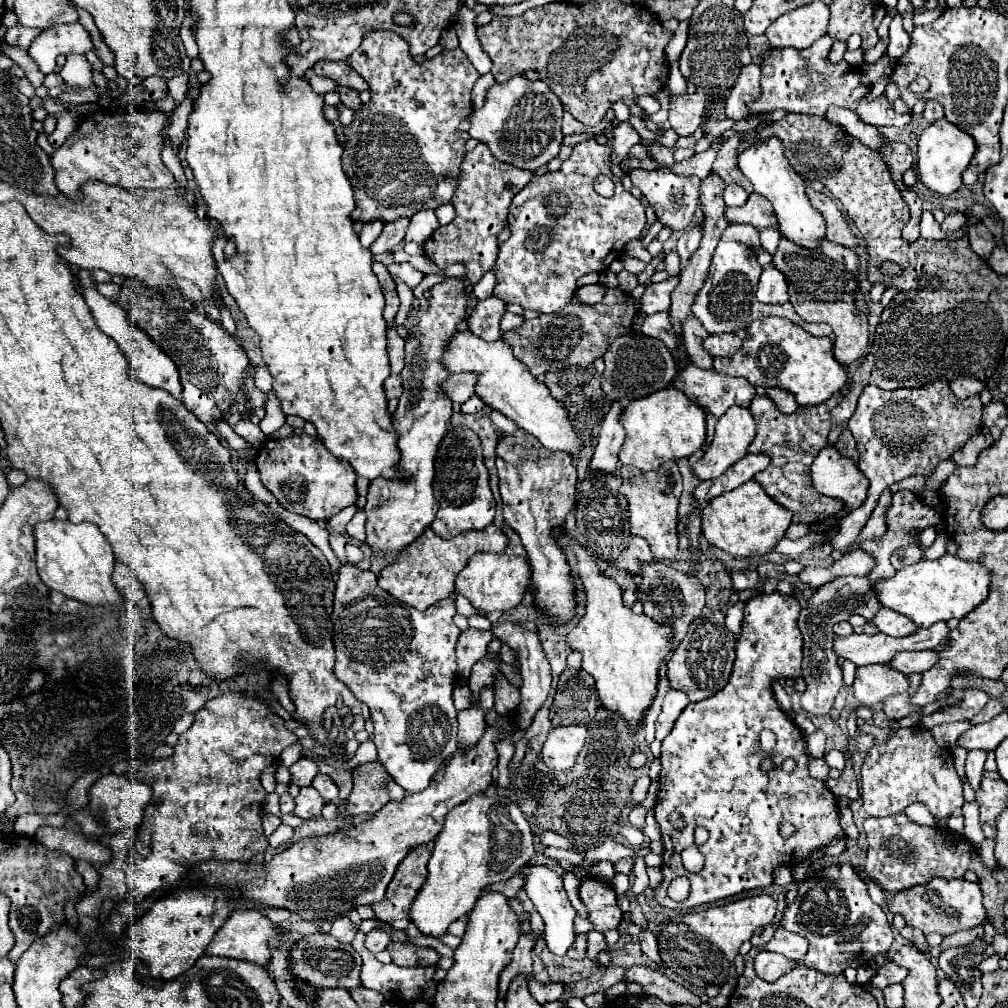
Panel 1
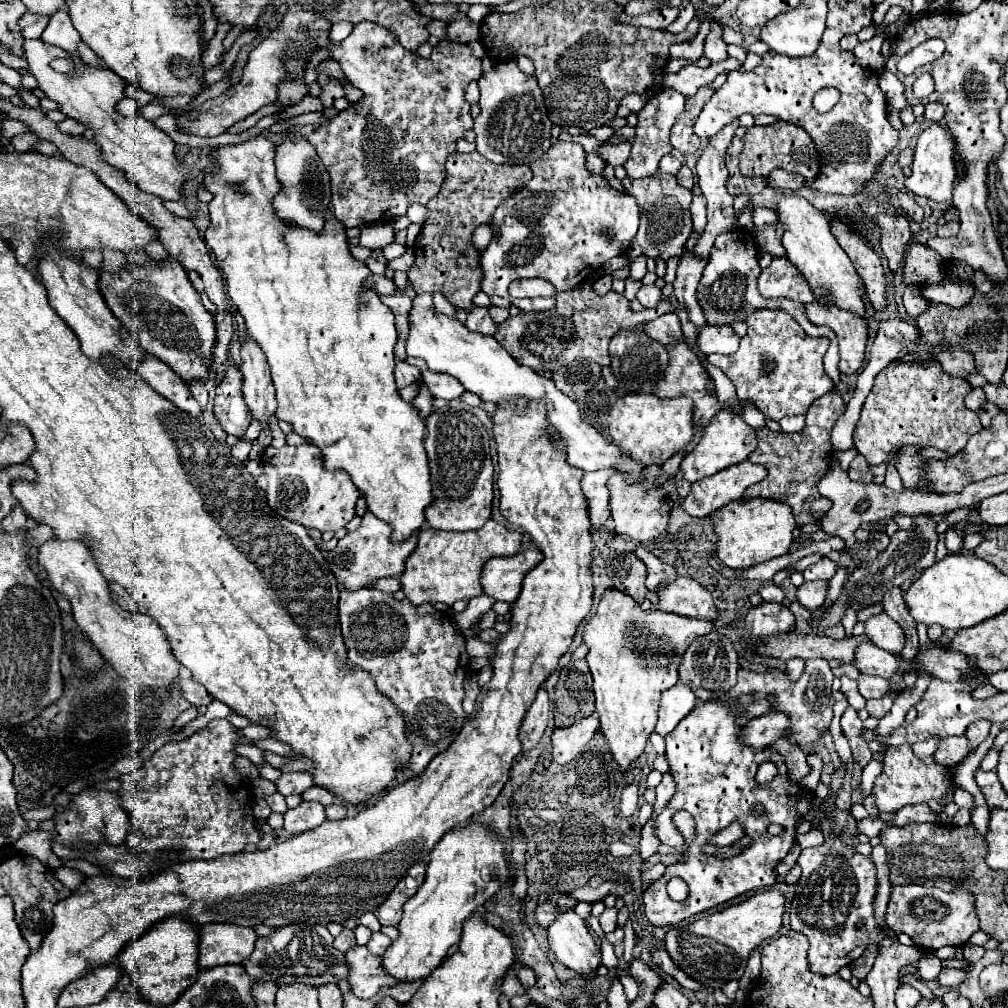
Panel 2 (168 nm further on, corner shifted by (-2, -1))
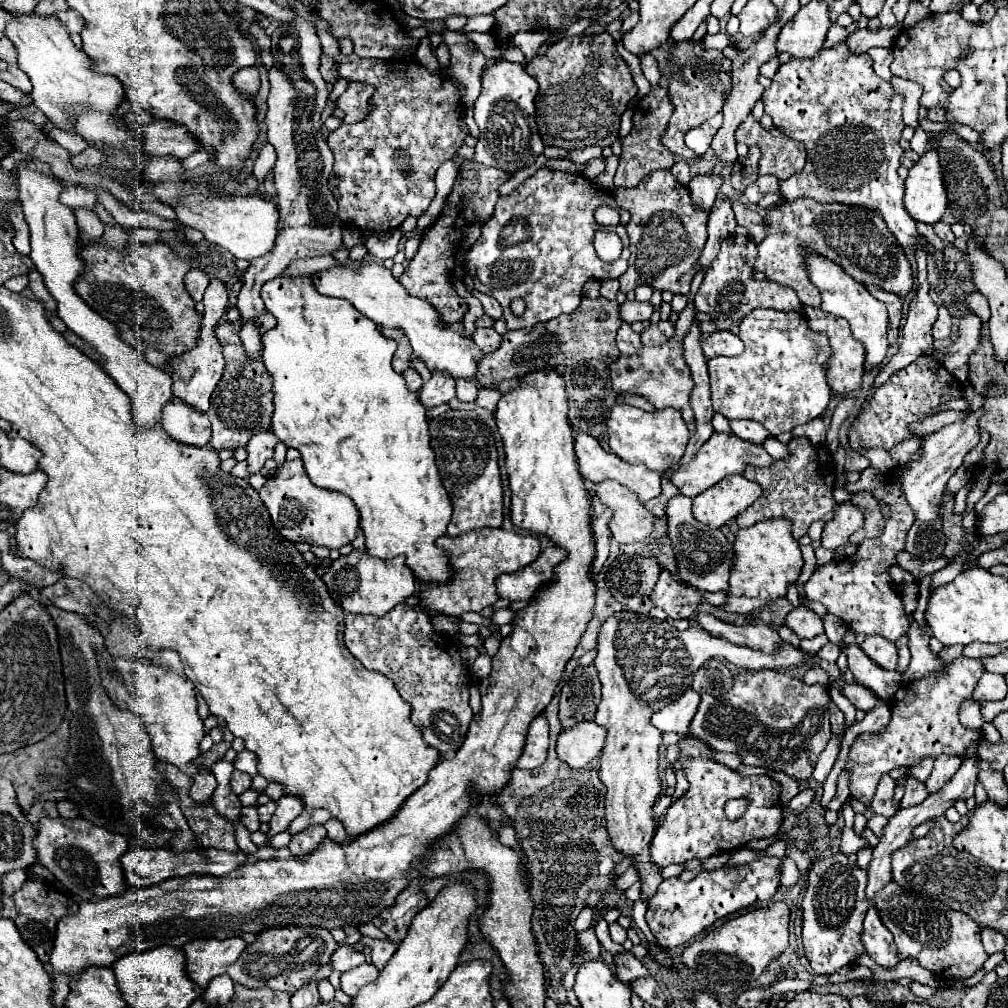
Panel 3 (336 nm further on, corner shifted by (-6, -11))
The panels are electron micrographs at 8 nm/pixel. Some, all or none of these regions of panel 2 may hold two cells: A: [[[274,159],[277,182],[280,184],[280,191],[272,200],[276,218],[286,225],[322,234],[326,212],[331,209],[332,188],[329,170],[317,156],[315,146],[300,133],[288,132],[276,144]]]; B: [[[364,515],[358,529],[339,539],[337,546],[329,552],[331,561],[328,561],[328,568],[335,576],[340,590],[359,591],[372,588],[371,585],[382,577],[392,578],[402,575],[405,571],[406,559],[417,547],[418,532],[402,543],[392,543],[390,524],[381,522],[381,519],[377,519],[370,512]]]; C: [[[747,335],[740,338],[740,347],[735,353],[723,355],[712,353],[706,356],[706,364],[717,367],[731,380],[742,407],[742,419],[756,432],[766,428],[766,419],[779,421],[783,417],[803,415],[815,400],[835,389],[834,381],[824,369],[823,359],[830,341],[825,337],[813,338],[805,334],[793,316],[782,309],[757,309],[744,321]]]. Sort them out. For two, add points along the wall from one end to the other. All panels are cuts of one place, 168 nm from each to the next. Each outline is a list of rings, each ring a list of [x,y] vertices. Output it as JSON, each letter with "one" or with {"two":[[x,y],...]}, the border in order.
{"A":"one","B":"one","C":{"two":[[739,403],[744,402],[753,405],[765,419]]}}

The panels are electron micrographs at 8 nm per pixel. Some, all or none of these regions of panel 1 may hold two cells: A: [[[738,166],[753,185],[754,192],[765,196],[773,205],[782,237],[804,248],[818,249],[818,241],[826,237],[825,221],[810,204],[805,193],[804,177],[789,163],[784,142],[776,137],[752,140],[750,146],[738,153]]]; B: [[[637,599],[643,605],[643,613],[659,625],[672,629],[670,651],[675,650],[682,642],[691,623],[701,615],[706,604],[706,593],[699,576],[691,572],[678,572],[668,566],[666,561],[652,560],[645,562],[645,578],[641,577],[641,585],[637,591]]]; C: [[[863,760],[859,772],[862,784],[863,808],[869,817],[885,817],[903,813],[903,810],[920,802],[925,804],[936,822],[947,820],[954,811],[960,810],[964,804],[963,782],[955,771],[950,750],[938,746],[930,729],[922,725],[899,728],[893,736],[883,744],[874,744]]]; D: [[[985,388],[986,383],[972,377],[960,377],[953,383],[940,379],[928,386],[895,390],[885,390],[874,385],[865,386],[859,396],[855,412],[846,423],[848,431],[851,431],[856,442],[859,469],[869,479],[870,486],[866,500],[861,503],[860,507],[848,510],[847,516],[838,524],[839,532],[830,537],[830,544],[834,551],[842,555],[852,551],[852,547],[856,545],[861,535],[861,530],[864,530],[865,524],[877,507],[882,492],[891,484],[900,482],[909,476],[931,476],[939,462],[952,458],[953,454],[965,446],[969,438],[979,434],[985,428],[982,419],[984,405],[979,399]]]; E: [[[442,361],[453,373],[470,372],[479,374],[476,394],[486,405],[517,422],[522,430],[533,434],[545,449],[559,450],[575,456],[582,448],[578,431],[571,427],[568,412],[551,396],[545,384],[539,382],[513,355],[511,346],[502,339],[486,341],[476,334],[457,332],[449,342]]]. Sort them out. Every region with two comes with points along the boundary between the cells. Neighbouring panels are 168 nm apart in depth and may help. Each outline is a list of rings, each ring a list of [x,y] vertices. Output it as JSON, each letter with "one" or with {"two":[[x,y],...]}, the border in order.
{"A":"one","B":"one","C":"one","D":{"two":[[950,383],[950,389],[960,401],[965,401],[972,396],[978,396]]},"E":"one"}

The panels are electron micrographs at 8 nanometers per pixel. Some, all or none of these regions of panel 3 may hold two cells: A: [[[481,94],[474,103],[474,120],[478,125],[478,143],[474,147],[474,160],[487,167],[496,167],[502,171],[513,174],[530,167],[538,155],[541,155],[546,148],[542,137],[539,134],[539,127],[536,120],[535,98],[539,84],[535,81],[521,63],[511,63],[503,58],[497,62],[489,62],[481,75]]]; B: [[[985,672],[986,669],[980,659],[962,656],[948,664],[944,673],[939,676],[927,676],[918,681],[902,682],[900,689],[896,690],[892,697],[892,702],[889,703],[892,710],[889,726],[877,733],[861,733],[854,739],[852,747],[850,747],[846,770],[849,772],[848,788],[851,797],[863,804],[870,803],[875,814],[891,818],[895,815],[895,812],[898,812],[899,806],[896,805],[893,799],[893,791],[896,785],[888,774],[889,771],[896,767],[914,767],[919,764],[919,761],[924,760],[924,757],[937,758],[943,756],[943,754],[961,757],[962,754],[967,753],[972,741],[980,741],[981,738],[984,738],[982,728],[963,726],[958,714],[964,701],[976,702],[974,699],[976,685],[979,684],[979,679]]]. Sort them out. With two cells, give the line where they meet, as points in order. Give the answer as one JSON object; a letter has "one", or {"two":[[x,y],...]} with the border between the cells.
{"A":"one","B":{"two":[[887,774],[885,772],[878,779],[870,803]]}}

